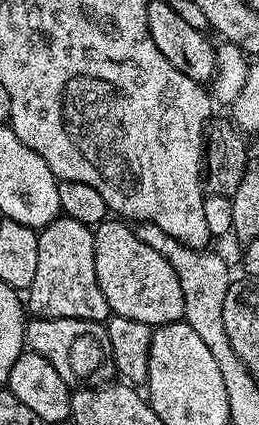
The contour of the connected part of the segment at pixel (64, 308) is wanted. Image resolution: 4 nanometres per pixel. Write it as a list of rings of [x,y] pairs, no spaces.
[[[56,219],[38,231],[38,269],[34,281],[26,288],[26,307],[33,316],[42,319],[85,319],[104,323],[109,318],[108,302],[98,285],[98,273],[94,269],[94,231],[82,225],[82,221]]]

